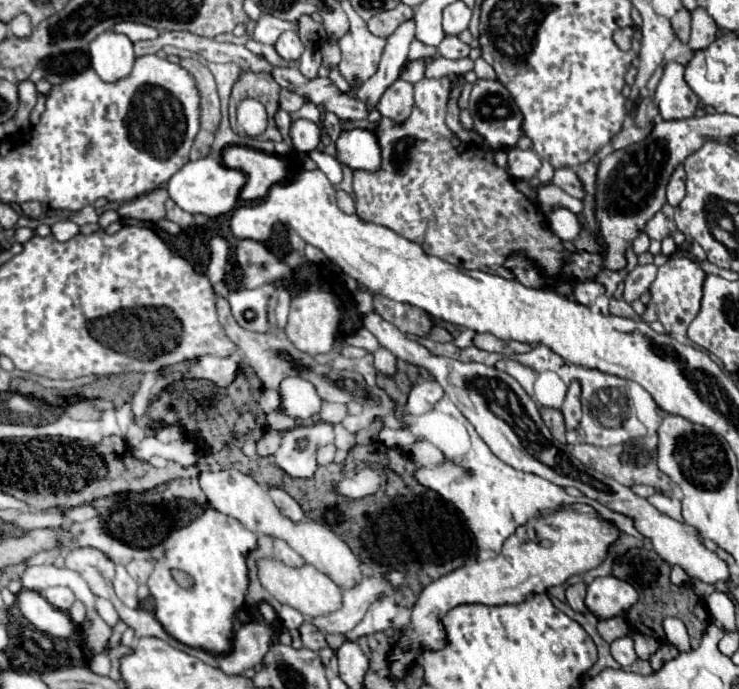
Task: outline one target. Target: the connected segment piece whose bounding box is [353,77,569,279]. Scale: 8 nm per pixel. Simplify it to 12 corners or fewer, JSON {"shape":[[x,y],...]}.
{"shape":[[451,79],[369,129],[363,221],[463,269],[515,279],[569,253],[487,147],[457,151]]}

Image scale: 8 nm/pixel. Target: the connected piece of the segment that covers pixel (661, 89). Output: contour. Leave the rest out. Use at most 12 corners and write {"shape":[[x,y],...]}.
{"shape":[[671,61],[653,97],[663,119],[687,119],[699,99]]}

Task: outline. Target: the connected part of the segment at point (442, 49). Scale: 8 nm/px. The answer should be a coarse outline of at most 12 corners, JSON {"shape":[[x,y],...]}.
{"shape":[[447,35],[439,45],[445,59],[465,59],[469,45],[459,37]]}

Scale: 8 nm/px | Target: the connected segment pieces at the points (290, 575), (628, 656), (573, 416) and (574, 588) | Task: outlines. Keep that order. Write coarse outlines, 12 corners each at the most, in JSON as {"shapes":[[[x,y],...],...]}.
{"shapes":[[[259,561],[261,585],[305,617],[341,609],[341,587],[313,565]],[[633,639],[611,643],[611,655],[623,669],[637,661]],[[571,381],[561,413],[567,429],[581,421],[581,383]],[[585,583],[569,585],[567,603],[577,613],[589,613],[585,599]]]}

